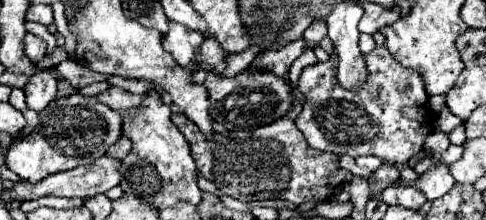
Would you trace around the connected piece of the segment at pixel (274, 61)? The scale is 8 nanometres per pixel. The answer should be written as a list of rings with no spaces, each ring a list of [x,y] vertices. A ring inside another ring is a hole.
[[[296,40],[296,42],[290,42],[286,44],[284,48],[270,48],[270,50],[264,50],[262,54],[258,54],[254,58],[254,66],[260,66],[260,68],[270,68],[274,74],[278,76],[286,76],[292,62],[304,52],[308,50],[310,44],[306,40]]]

